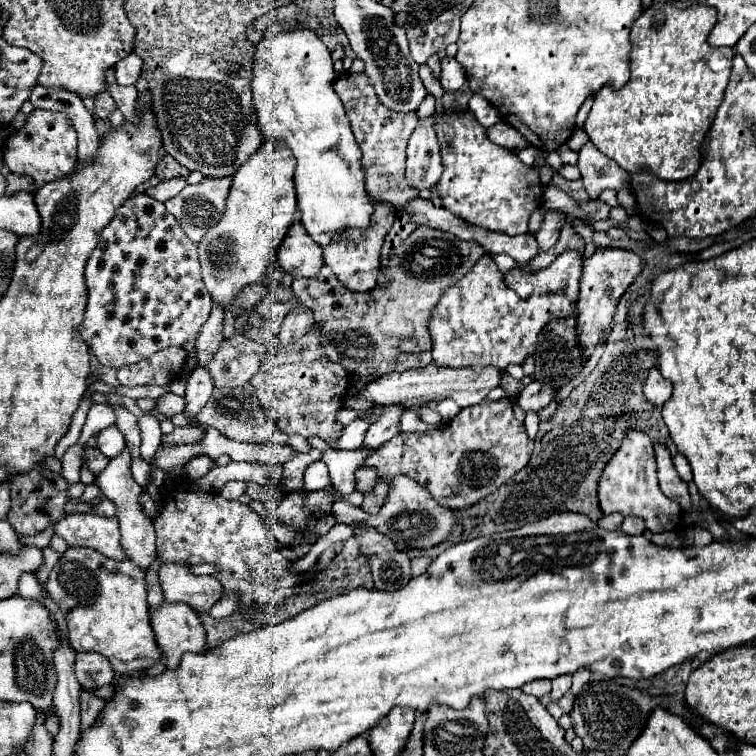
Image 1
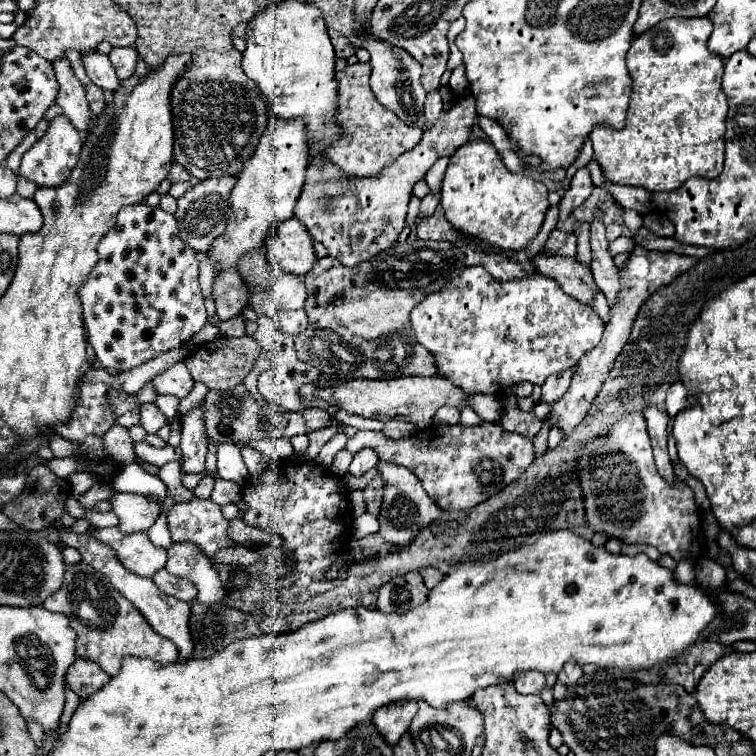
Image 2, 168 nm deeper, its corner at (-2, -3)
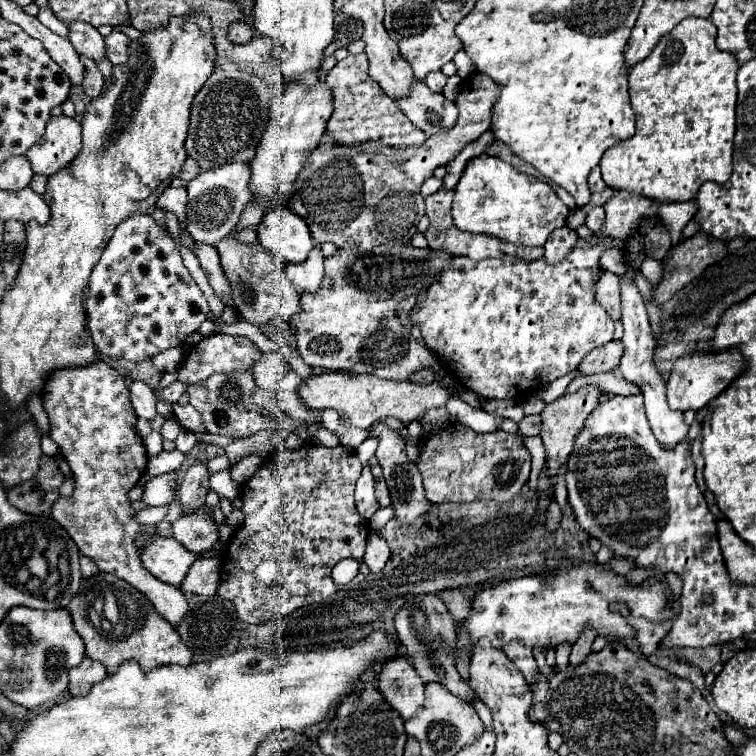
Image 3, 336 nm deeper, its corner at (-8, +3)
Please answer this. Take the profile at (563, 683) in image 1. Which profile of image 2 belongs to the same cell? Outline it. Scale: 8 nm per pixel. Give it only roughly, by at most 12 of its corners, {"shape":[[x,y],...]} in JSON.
{"shape":[[575,662],[557,674],[557,682],[571,686],[581,676],[581,670]]}

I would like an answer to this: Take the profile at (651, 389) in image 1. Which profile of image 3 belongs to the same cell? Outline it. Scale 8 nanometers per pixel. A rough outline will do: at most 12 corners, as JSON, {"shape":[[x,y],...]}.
{"shape":[[739,348],[687,352],[667,380],[673,410],[699,412],[747,370]]}

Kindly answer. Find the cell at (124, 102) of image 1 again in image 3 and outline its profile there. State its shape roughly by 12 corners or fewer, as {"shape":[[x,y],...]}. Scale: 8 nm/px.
{"shape":[[87,22],[69,24],[69,42],[91,58],[107,58],[103,36]]}

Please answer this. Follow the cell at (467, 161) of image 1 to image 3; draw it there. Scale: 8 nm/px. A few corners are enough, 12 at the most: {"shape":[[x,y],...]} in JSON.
{"shape":[[481,154],[455,188],[453,222],[543,246],[569,208],[547,182]]}

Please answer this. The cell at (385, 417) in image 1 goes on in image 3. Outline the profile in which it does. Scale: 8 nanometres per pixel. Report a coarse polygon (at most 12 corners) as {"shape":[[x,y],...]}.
{"shape":[[365,466],[357,480],[355,502],[365,520],[381,508],[371,468]]}

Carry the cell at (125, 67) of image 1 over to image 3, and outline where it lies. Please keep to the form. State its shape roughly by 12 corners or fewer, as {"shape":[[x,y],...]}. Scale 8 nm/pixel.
{"shape":[[121,32],[105,36],[111,64],[127,62],[129,38]]}

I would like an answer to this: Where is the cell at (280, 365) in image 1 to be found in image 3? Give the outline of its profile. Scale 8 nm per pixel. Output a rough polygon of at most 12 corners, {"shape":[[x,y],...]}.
{"shape":[[265,352],[253,364],[259,388],[281,380],[279,352]]}

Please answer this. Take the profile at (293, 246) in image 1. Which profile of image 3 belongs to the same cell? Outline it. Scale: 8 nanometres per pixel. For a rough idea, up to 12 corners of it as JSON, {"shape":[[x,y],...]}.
{"shape":[[277,206],[257,226],[257,240],[287,264],[313,248],[307,224]]}

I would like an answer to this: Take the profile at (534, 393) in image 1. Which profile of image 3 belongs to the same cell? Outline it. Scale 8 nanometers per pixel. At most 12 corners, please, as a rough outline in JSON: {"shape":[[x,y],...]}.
{"shape":[[609,342],[591,350],[581,376],[611,372],[619,366],[623,342]]}

